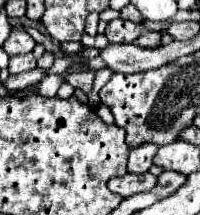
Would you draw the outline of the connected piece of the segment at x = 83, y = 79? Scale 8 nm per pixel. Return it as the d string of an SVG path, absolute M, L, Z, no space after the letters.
M84 69L84 71L76 71L66 75L66 83L70 83L74 89L82 89L84 93L88 93L92 89L92 81L94 81L94 73L92 69Z

